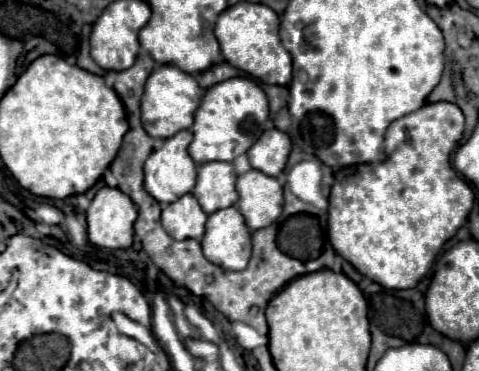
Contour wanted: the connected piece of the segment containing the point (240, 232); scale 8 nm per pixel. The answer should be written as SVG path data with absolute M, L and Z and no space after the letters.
M232 205L212 213L202 239L204 257L228 271L246 269L252 255L252 237L242 213Z

